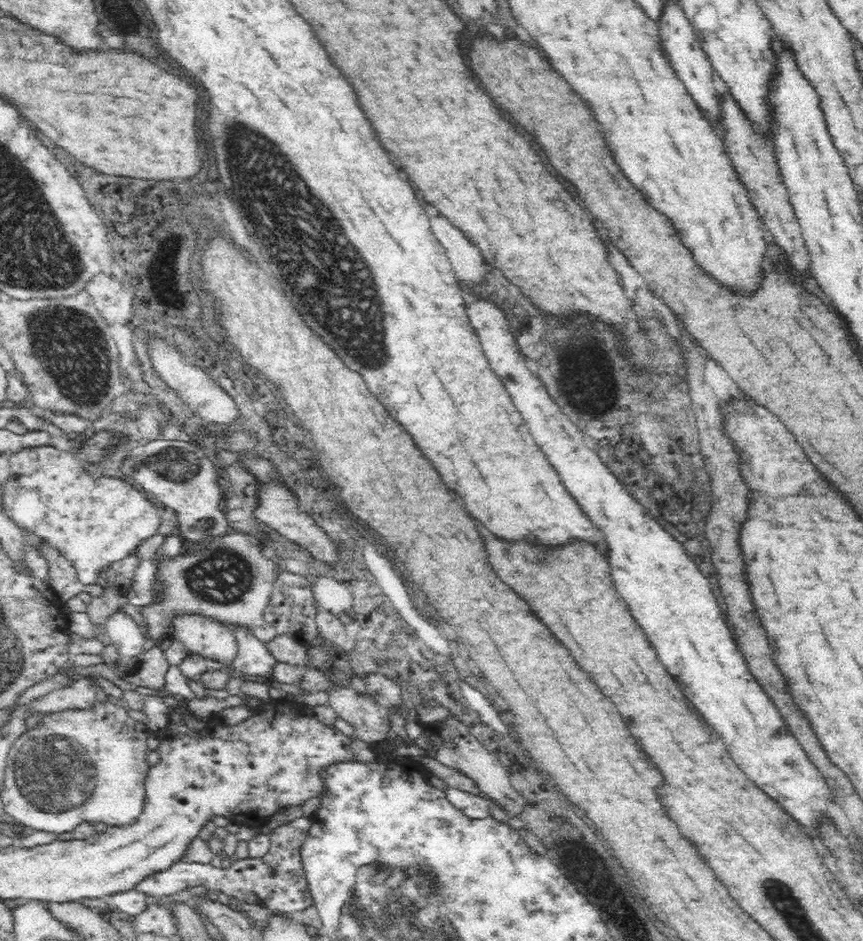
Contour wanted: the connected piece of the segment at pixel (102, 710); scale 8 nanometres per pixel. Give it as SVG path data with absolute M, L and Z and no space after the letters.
M92 699L87 708L63 709L58 712L44 714L40 718L38 726L30 732L24 732L9 753L5 772L5 788L1 794L6 811L18 823L30 827L32 831L54 832L57 835L62 834L62 832L72 832L72 830L76 830L84 822L106 824L108 827L125 827L130 826L130 824L136 824L140 816L142 816L142 812L144 812L148 797L146 780L148 779L150 769L153 767L150 764L150 746L154 740L155 736L151 733L150 728L146 724L130 718L128 708L122 703L115 704L113 701L99 702Z

